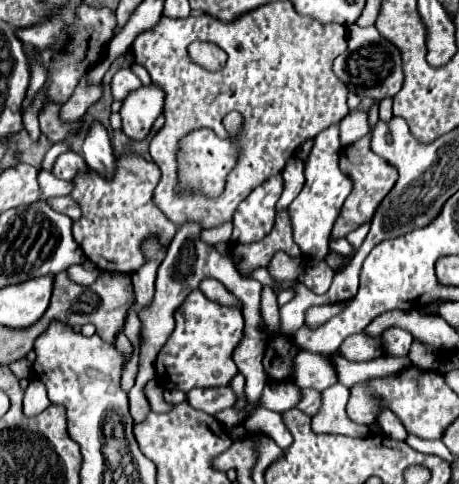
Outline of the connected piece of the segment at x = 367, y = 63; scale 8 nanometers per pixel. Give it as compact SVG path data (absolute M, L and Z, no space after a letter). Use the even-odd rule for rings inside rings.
M357 24L347 26L347 40L349 40L349 48L335 58L333 72L349 88L349 92L361 98L363 96L373 98L377 102L387 96L395 96L403 84L401 56L397 54L397 48L385 38L381 38L375 26L367 26L367 28L361 28Z

